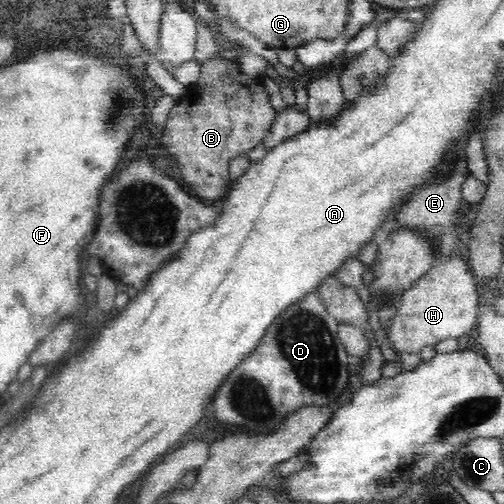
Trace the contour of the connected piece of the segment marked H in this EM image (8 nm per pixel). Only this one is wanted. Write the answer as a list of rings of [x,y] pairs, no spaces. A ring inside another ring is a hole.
[[[459,252],[444,254],[428,274],[405,292],[392,320],[393,326],[386,333],[387,339],[397,354],[418,355],[425,346],[434,347],[442,340],[468,335],[476,325],[479,304],[479,292],[469,262]]]

